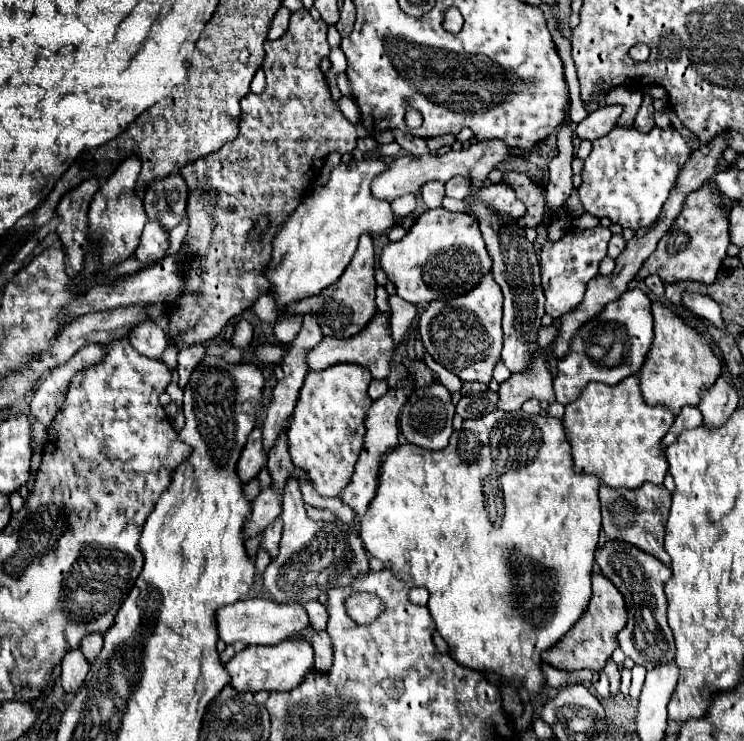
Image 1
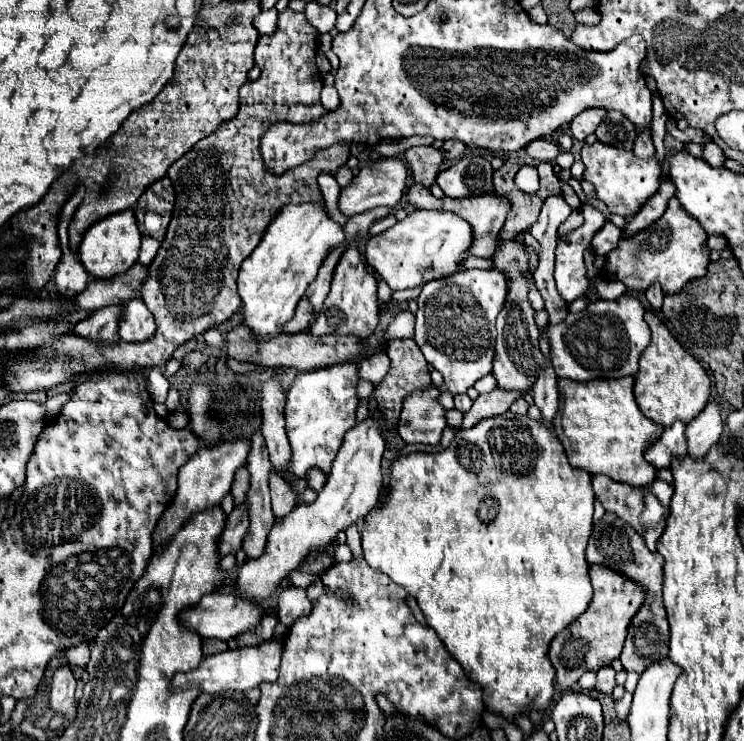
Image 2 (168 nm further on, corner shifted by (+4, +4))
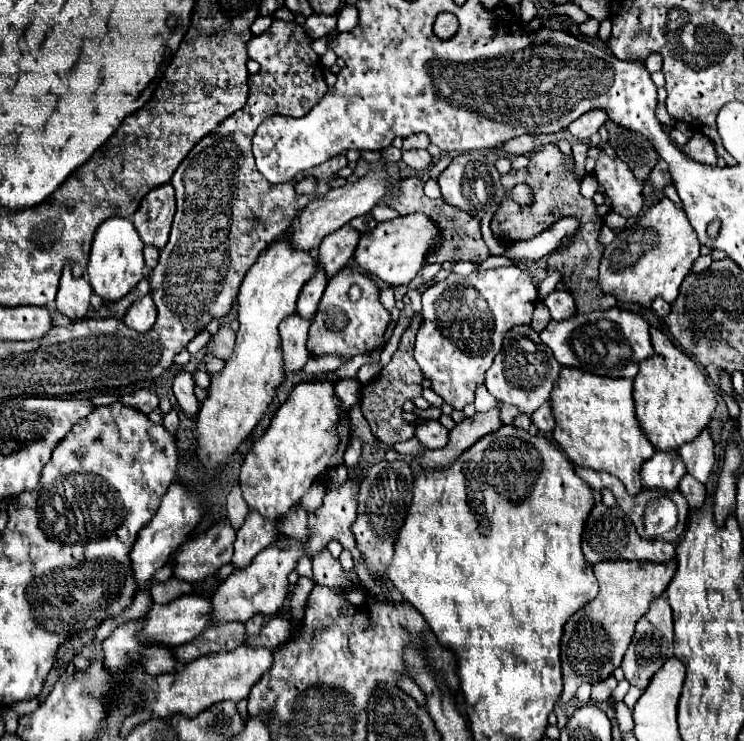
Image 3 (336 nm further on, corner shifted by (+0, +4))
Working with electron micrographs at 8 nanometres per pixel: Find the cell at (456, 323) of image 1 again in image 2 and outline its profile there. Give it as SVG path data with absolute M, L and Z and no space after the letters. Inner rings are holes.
M461 270L453 278L441 278L423 286L417 298L417 322L415 322L415 342L421 348L425 360L443 374L445 384L451 394L463 394L479 378L491 374L493 370L493 338L495 338L495 318L505 304L505 276L497 270Z

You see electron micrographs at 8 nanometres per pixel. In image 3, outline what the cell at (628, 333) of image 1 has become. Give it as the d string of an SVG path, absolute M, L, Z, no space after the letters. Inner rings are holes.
M617 306L605 312L575 314L561 322L551 320L539 336L553 350L561 366L573 366L607 378L635 378L639 364L653 356L649 324L639 314L621 310Z

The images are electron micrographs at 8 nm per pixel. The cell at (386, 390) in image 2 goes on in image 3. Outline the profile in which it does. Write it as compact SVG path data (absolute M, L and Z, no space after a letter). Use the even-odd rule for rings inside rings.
M415 314L409 330L401 338L395 358L391 358L391 362L379 372L377 380L371 380L367 386L361 388L361 412L363 412L365 420L369 422L375 438L379 438L387 446L393 446L395 442L409 440L415 434L415 426L411 422L403 420L401 414L403 414L403 404L421 394L423 374L419 370L415 358L411 358L413 356L413 334L411 332L417 332L419 326L421 326L421 314Z

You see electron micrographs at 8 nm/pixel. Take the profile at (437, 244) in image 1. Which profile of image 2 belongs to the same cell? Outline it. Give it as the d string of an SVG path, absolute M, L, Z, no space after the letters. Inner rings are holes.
M415 210L383 234L371 236L365 246L365 260L391 290L405 290L459 272L461 262L469 256L471 244L473 230L469 222L457 214L441 210Z

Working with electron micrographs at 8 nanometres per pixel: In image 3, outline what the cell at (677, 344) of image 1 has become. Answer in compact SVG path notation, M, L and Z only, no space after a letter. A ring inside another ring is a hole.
M651 328L651 342L655 354L653 358L641 362L639 374L635 376L635 416L655 450L669 452L695 440L709 426L717 402L703 372L683 350L679 350L669 340L665 332Z

